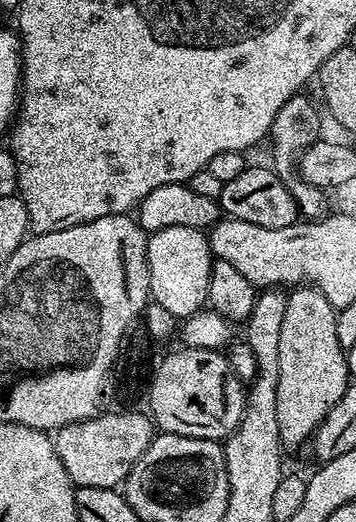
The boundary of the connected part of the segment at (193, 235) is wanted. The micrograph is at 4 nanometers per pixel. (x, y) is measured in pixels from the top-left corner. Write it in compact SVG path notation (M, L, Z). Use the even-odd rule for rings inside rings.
M177 225L150 233L147 238L150 299L178 318L194 316L207 304L212 259L211 247L200 229Z

